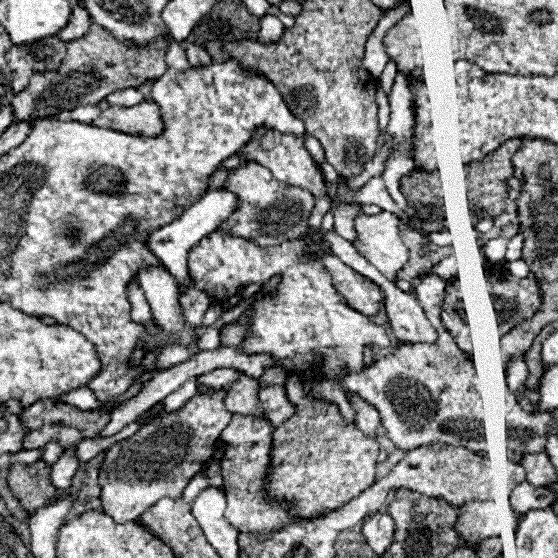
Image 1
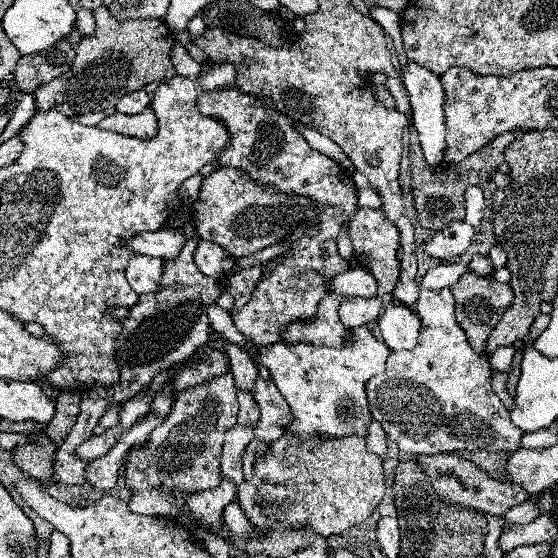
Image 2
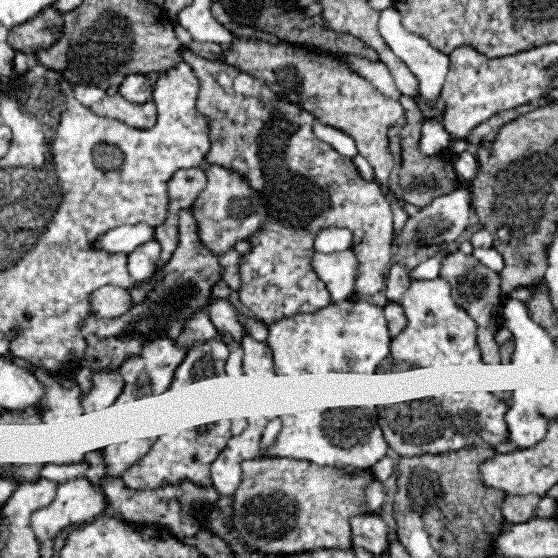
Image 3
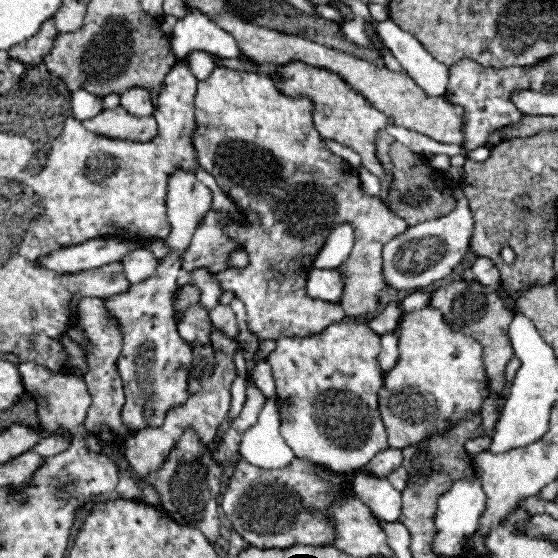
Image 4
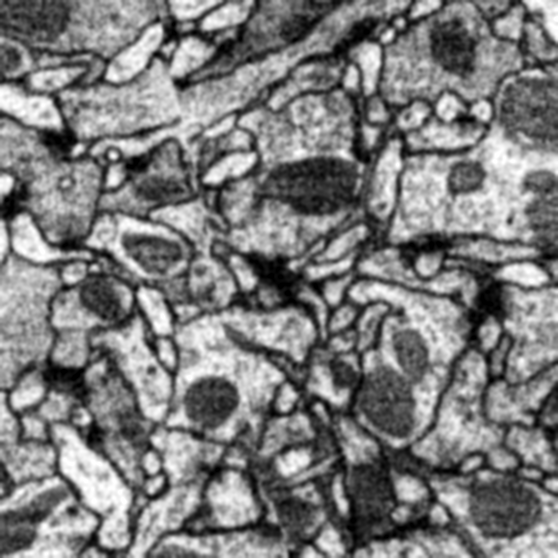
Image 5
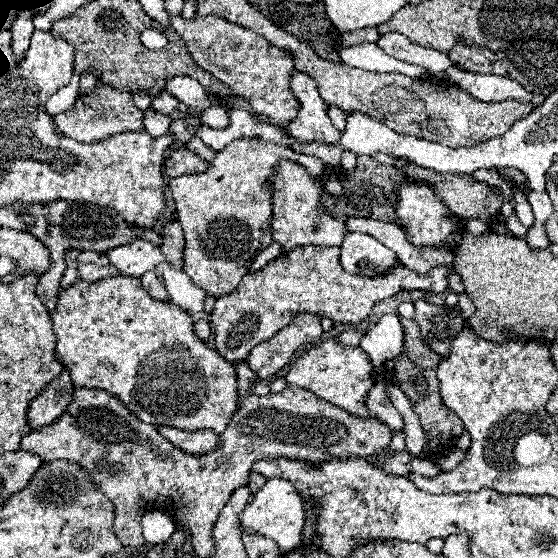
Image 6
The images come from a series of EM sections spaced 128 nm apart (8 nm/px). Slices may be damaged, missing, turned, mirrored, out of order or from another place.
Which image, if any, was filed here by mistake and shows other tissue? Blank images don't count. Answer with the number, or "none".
none

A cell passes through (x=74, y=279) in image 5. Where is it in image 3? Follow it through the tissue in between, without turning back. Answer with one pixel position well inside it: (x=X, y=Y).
(x=482, y=239)

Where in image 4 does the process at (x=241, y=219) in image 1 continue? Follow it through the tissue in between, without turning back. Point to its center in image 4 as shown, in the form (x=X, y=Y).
(x=211, y=248)

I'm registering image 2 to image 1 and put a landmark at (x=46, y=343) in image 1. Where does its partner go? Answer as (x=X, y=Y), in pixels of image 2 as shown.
(x=45, y=342)

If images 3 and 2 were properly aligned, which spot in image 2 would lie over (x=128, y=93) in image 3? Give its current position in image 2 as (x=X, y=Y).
(x=126, y=110)

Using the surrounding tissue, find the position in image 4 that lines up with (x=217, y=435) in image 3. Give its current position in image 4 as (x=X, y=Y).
(x=213, y=417)

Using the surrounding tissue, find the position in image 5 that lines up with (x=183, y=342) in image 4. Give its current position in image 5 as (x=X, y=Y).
(x=377, y=358)

